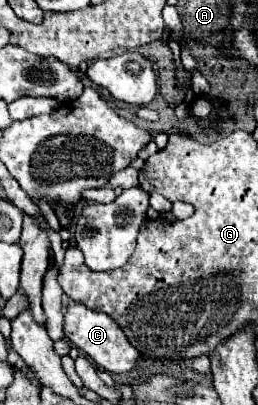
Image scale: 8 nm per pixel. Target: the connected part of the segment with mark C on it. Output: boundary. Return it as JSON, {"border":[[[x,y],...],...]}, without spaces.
{"border":[[[69,303],[63,307],[63,331],[65,337],[81,349],[91,361],[95,361],[99,367],[103,367],[109,373],[127,373],[135,367],[139,351],[129,343],[125,333],[119,329],[119,325],[105,313],[91,311],[81,303]]]}

